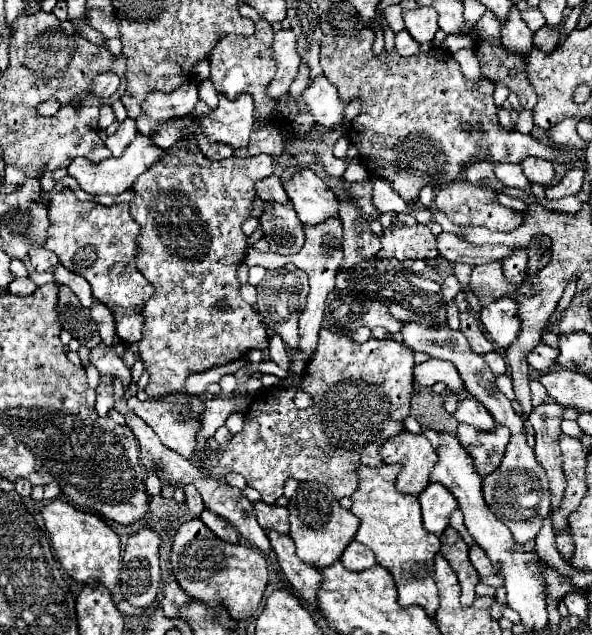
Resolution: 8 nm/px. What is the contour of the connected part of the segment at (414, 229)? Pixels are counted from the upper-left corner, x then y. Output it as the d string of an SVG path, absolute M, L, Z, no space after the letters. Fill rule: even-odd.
M412 225L412 227L390 227L378 235L382 249L376 257L396 257L396 259L430 259L438 257L436 237L428 229L428 225Z

